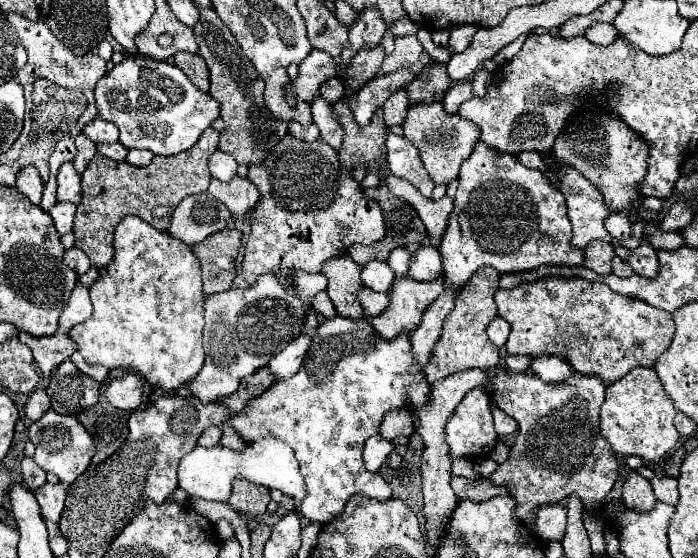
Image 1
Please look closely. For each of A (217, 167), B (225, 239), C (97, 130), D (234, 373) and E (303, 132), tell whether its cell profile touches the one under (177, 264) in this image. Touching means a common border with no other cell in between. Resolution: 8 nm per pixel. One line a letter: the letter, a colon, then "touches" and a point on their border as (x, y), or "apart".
A: apart
B: touches (200, 269)
C: touches (118, 224)
D: touches (202, 342)
E: apart

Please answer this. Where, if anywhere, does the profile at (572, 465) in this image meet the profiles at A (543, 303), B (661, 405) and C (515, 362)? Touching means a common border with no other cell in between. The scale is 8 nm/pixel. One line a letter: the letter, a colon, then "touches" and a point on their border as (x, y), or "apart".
A: touches (592, 374)
B: touches (599, 425)
C: touches (515, 371)

